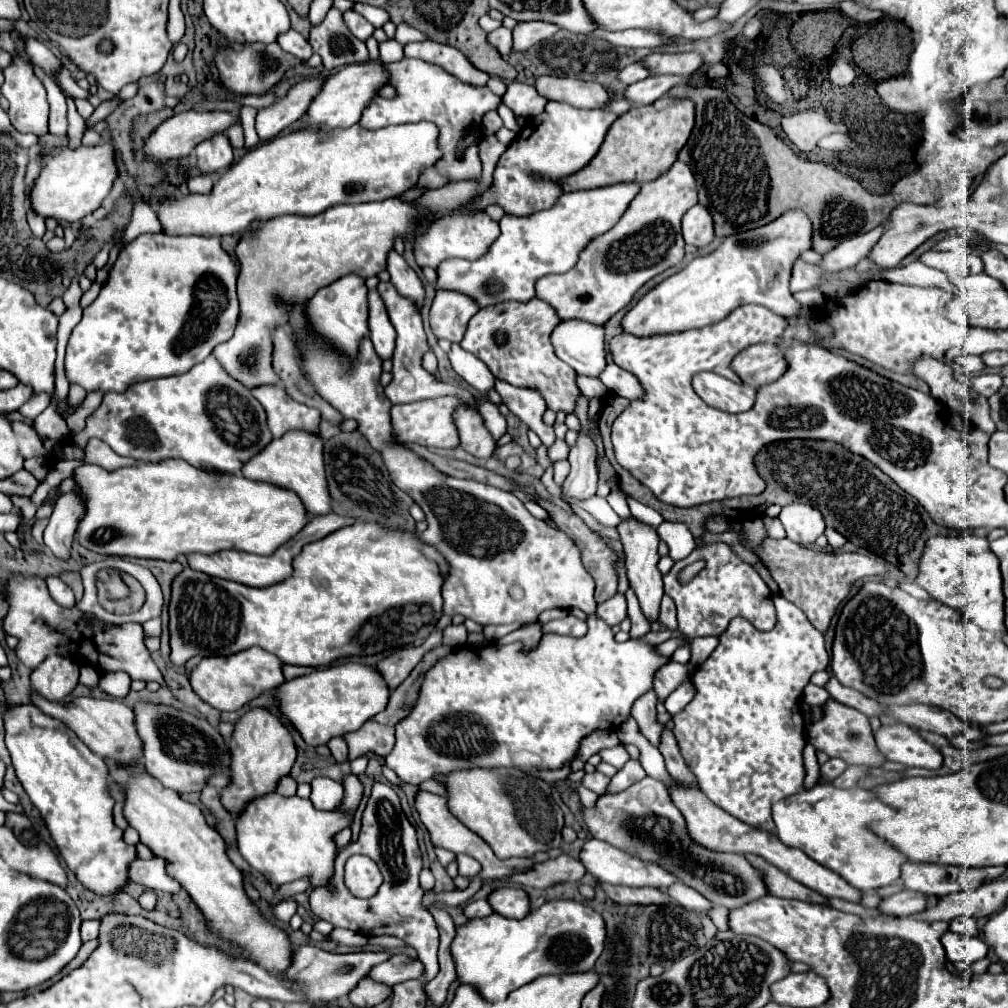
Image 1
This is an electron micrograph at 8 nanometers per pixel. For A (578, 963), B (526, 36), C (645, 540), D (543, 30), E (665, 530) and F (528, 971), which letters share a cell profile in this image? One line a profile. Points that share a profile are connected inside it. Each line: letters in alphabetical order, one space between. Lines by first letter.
A F
B D
C
E

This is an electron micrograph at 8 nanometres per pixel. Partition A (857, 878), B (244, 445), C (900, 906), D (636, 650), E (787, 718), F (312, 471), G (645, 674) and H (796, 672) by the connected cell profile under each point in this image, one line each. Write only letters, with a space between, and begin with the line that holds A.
A
B
C
D G
E H
F

